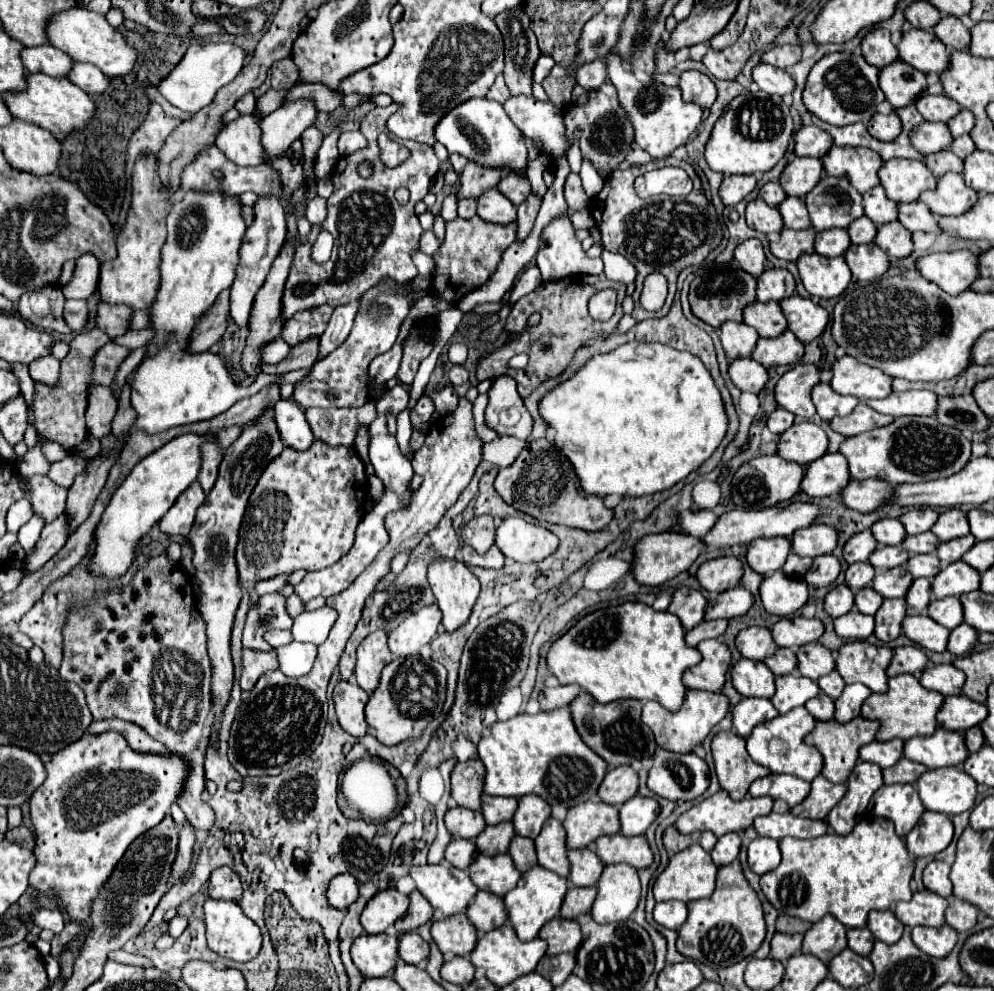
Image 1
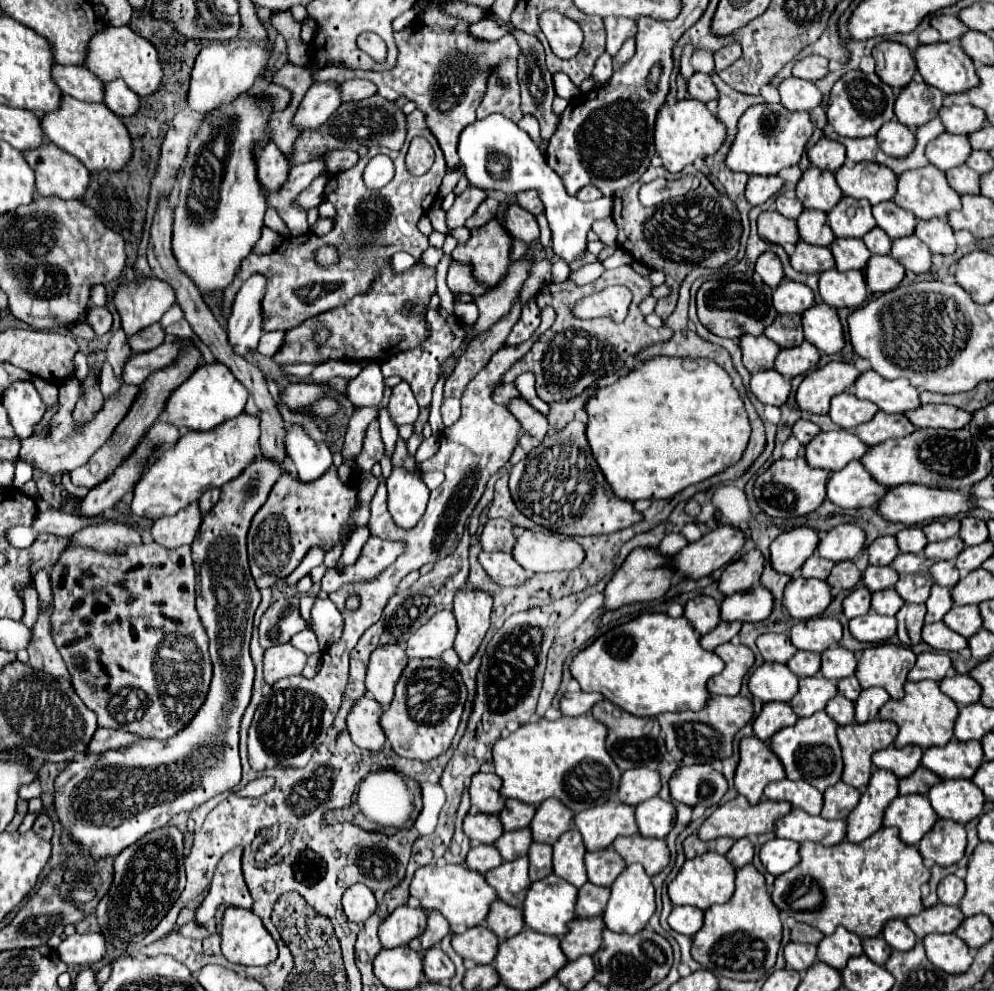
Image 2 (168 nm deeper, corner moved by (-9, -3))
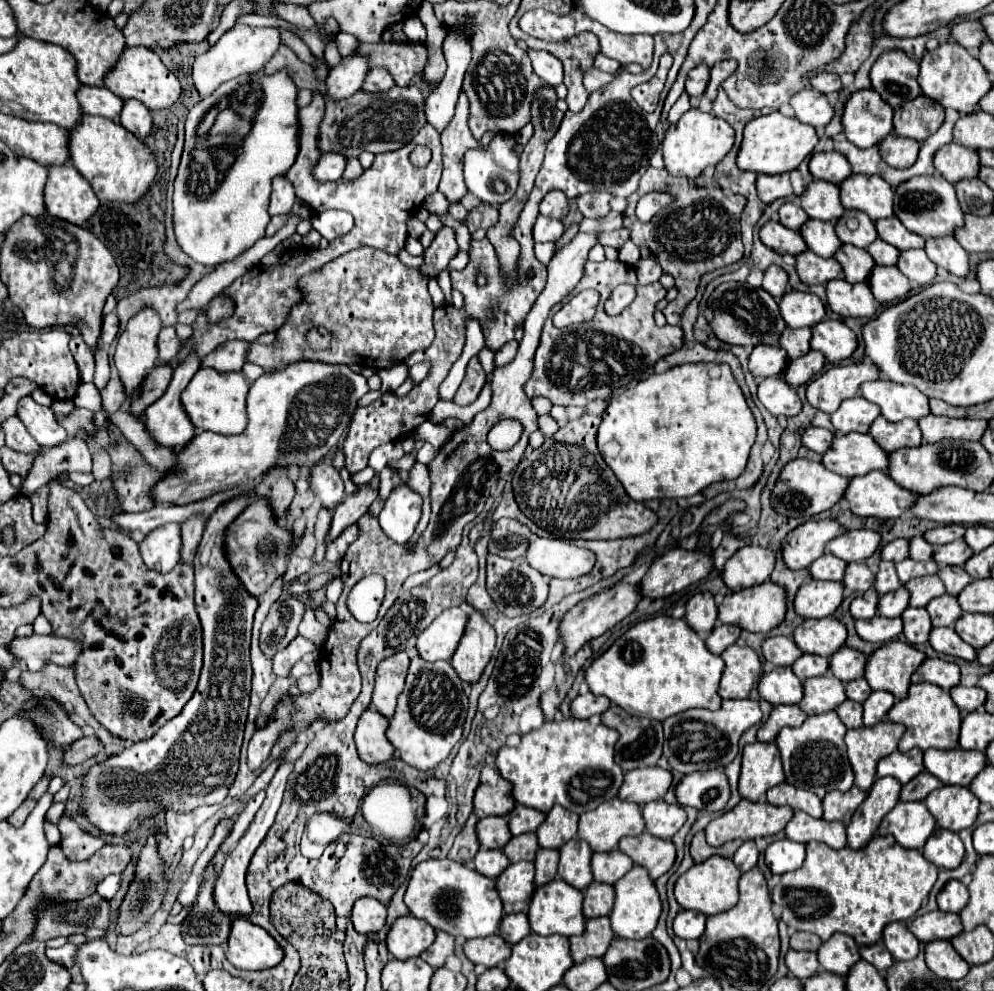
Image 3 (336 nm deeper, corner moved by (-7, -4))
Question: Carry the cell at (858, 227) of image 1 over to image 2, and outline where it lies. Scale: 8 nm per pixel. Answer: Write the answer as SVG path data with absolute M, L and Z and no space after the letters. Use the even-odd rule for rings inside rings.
M873 227L865 237L863 237L867 249L873 255L887 255L891 251L891 239L887 237L887 233L881 227Z

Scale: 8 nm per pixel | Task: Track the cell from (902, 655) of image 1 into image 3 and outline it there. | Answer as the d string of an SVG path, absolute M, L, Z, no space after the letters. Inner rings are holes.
M927 658L917 670L915 674L911 676L911 682L913 684L919 684L919 682L929 682L929 684L935 684L939 688L953 688L959 684L959 666L955 662L947 662L947 660L931 660Z

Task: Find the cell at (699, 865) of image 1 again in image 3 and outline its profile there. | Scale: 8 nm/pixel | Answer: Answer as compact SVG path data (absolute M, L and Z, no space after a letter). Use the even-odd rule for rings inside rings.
M711 856L707 858L707 862L695 864L683 876L679 876L675 884L675 898L681 904L681 908L697 910L697 912L703 912L705 916L727 912L739 902L739 888L737 888L739 876L741 872L733 864L733 860L723 858L723 856Z

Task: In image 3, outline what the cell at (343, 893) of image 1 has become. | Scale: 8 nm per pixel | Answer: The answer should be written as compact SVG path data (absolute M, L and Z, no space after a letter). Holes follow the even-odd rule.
M359 898L353 906L353 926L359 934L373 934L385 926L387 906L375 898Z

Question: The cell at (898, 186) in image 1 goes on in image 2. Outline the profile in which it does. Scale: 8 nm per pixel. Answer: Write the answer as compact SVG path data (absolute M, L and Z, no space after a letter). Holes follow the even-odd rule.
M935 165L901 173L893 201L917 219L945 217L951 209L961 207L959 193L949 187L945 173Z

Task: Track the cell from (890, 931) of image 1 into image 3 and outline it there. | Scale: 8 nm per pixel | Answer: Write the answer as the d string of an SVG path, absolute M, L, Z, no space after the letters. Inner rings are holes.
M891 922L883 930L883 942L895 960L911 960L919 954L919 940L901 922Z

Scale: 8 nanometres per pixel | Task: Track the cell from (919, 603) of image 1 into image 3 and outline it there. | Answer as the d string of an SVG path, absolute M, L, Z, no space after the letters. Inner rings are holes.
M943 594L927 604L927 612L931 614L933 626L955 626L955 622L963 616L963 610L955 596Z

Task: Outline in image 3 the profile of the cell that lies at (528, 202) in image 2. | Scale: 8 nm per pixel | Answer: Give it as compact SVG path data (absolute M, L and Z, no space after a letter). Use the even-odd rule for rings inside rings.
M553 190L553 192L549 192L549 194L543 198L539 210L541 210L543 216L561 220L561 218L567 216L567 212L569 212L569 198L567 198L563 192Z

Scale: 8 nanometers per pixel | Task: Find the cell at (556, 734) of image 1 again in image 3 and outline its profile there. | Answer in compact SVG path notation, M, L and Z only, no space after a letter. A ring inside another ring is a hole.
M553 720L523 734L519 746L503 746L497 754L497 768L501 776L513 784L513 796L519 804L545 814L551 806L561 804L575 814L583 814L615 798L623 784L623 770L613 758L617 738L619 734L605 724L591 724L589 720Z

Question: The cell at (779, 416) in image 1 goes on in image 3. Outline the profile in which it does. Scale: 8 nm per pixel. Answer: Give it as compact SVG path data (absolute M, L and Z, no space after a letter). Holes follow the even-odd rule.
M811 426L811 428L807 428L805 434L803 434L803 446L807 446L809 450L813 450L813 452L817 452L817 454L823 454L823 452L831 446L833 438L835 438L835 434L833 434L831 430Z

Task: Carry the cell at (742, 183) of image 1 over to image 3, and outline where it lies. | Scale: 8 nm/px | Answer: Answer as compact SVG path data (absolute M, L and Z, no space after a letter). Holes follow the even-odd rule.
M759 174L757 176L757 192L765 204L771 204L779 198L791 196L793 190L791 190L791 182L789 182L789 174L775 174L775 176Z

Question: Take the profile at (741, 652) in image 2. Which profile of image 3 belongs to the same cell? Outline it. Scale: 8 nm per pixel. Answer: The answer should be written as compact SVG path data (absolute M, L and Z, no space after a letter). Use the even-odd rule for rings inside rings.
M733 644L721 654L721 658L725 660L725 668L721 676L719 696L731 700L749 698L749 692L761 674L759 656L749 646Z

